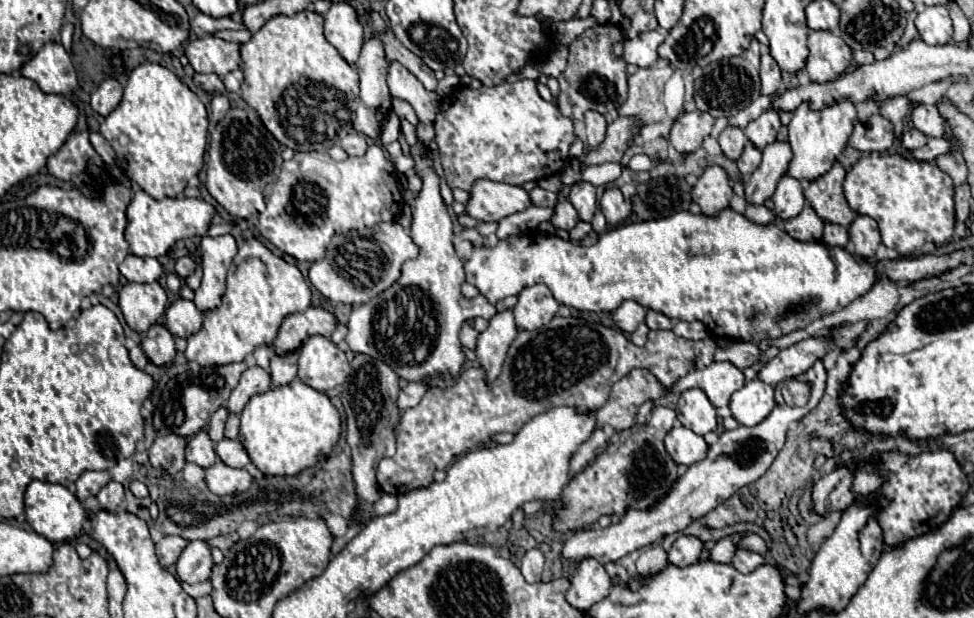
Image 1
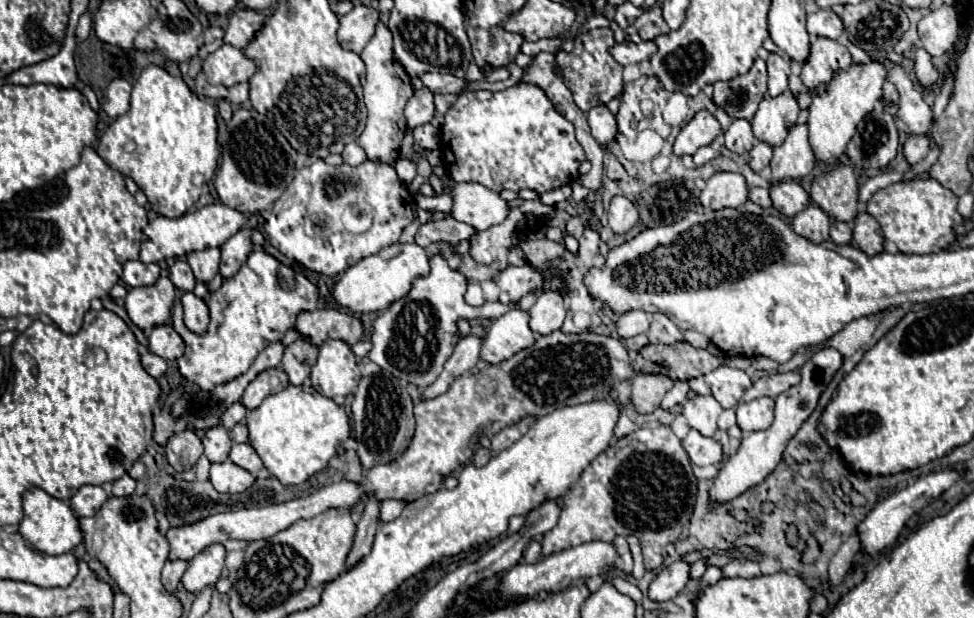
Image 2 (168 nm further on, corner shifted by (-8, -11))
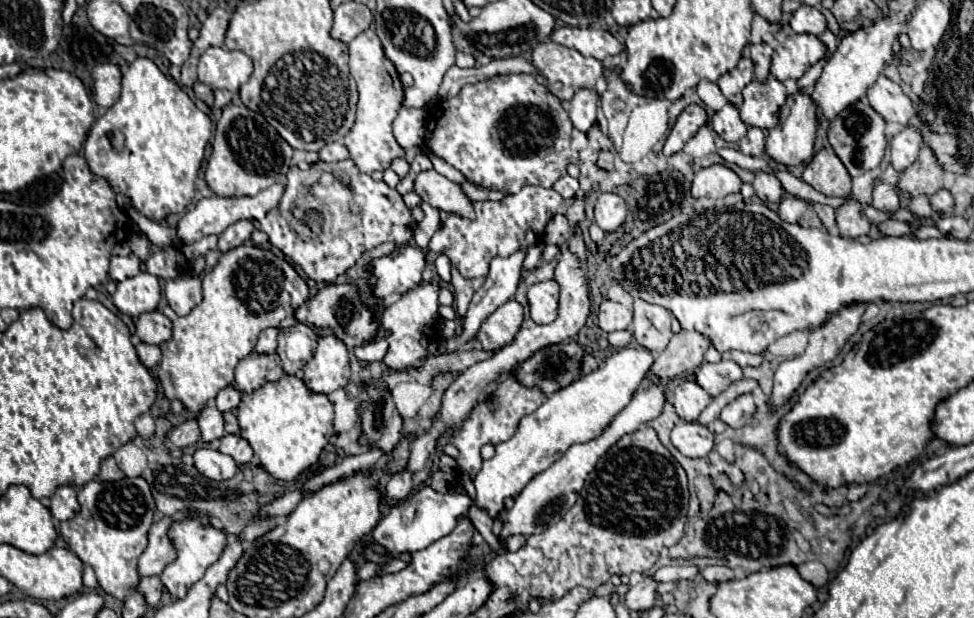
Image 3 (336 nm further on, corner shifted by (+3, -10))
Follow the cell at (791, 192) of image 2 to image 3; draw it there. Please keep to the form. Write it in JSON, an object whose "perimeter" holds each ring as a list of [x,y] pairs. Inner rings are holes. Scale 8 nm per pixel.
{"perimeter":[[[756,173],[756,179],[754,179],[754,189],[756,189],[756,195],[764,201],[764,203],[780,203],[782,197],[784,197],[784,189],[780,185],[780,181],[774,177],[774,175],[768,175],[768,173]]]}

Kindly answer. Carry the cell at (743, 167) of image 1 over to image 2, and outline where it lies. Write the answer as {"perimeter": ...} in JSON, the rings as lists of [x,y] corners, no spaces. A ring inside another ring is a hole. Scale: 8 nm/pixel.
{"perimeter":[[[755,142],[755,146],[749,150],[747,158],[749,158],[749,166],[755,170],[755,172],[761,172],[765,166],[769,166],[771,162],[771,154],[773,154],[773,148],[765,142]]]}

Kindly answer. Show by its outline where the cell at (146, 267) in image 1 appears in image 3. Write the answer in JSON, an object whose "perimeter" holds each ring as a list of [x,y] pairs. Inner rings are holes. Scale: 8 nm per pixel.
{"perimeter":[[[136,255],[128,257],[112,257],[110,259],[110,279],[112,281],[124,281],[130,277],[136,277],[140,273],[140,259]]]}

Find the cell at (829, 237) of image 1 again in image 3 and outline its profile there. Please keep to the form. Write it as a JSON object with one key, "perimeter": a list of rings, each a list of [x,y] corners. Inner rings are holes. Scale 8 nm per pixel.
{"perimeter":[[[814,203],[814,211],[818,213],[818,217],[820,217],[820,221],[822,221],[822,225],[824,225],[826,229],[832,229],[832,227],[836,225],[836,211],[834,211],[832,207]]]}

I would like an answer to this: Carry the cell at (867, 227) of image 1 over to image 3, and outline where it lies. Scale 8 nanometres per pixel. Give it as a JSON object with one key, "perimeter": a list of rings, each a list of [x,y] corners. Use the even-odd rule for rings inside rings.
{"perimeter":[[[848,201],[846,205],[842,205],[836,211],[836,223],[840,229],[840,235],[846,239],[858,239],[858,237],[866,237],[870,231],[870,221],[868,217],[862,213],[860,203],[858,201]]]}

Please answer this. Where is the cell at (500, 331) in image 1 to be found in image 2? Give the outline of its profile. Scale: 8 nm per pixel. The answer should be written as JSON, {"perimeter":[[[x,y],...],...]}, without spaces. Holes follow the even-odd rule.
{"perimeter":[[[509,310],[505,316],[493,320],[481,346],[481,358],[489,364],[499,364],[523,348],[533,346],[535,338],[529,328],[529,314],[523,310]]]}

